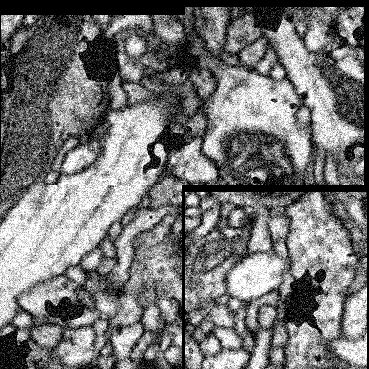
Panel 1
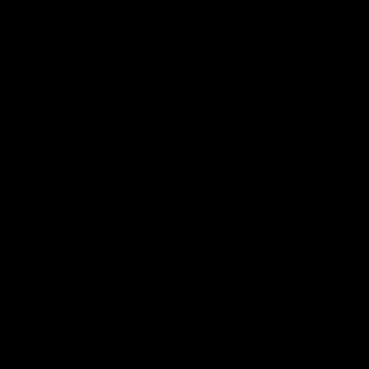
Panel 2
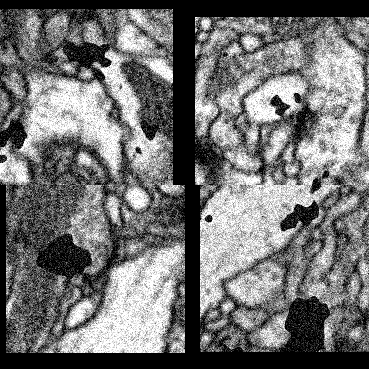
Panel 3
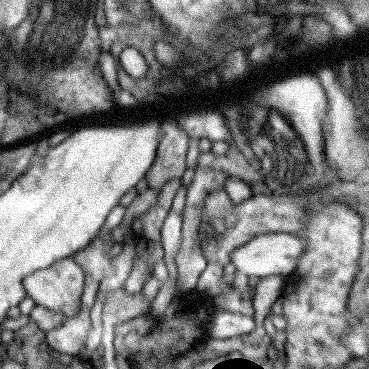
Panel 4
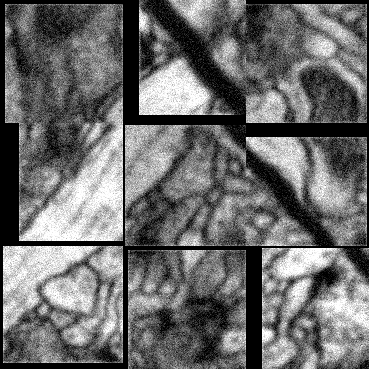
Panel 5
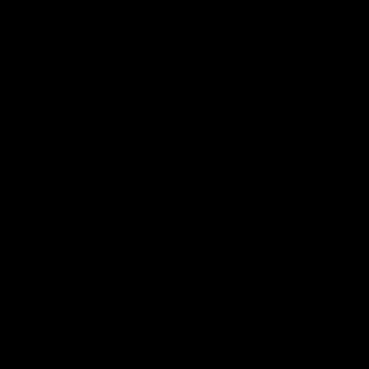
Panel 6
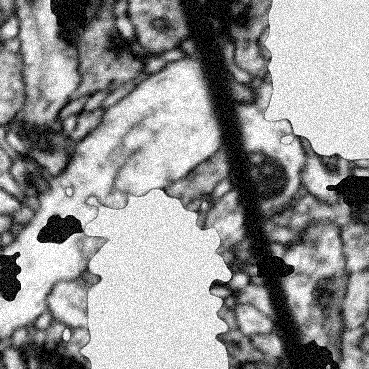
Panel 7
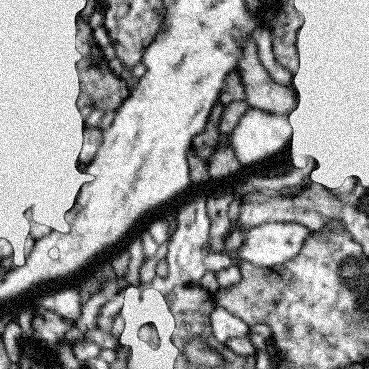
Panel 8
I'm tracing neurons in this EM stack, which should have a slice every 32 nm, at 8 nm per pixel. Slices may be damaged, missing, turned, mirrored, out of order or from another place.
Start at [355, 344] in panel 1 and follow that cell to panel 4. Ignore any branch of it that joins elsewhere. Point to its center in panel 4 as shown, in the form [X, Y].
[357, 342]

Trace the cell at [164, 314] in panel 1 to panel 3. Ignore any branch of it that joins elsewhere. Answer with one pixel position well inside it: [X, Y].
[365, 268]

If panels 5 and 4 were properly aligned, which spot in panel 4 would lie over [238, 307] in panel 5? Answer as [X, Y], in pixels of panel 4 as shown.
[226, 292]

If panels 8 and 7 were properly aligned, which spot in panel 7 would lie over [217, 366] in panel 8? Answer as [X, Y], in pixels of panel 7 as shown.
[243, 354]

